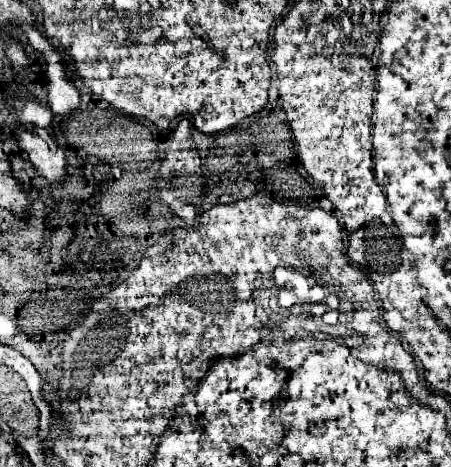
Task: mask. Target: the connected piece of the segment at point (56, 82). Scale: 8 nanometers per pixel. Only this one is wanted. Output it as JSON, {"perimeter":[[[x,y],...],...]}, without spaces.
{"perimeter":[[[48,64],[48,106],[58,118],[68,118],[80,106],[80,92],[68,82],[64,66]]]}

